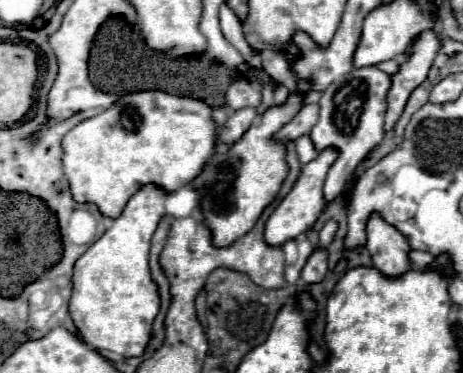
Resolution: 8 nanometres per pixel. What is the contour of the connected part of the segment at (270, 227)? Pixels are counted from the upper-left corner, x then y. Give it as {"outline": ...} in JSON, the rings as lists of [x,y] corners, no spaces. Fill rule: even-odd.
{"outline":[[[325,149],[325,153],[319,153],[319,157],[307,165],[303,165],[301,175],[297,179],[297,183],[293,185],[293,189],[289,191],[289,195],[277,205],[277,209],[271,213],[269,221],[265,223],[265,243],[273,245],[273,247],[281,247],[283,243],[297,239],[299,235],[307,233],[319,219],[323,207],[325,207],[325,197],[323,197],[323,183],[327,177],[329,167],[333,165],[337,153],[333,153],[333,149]]]}

